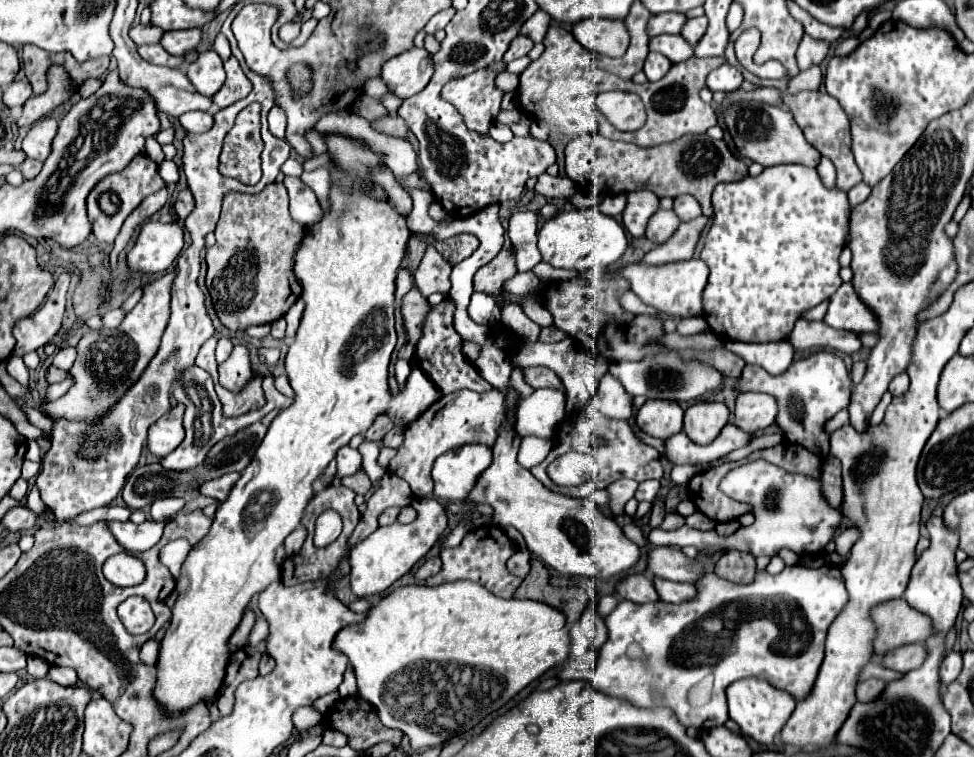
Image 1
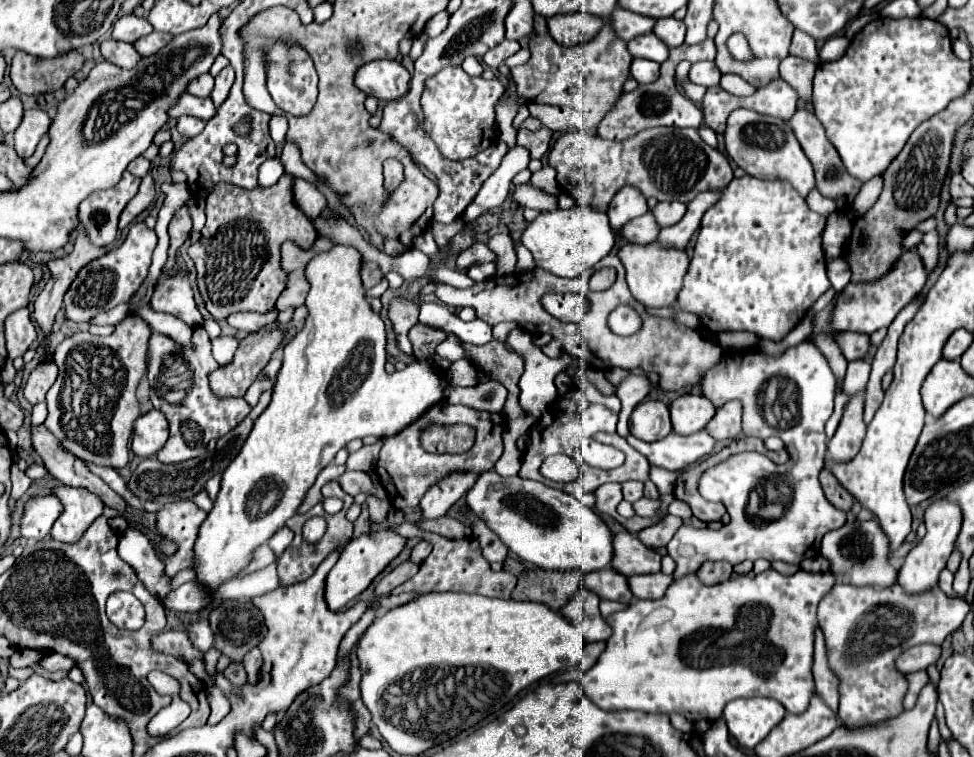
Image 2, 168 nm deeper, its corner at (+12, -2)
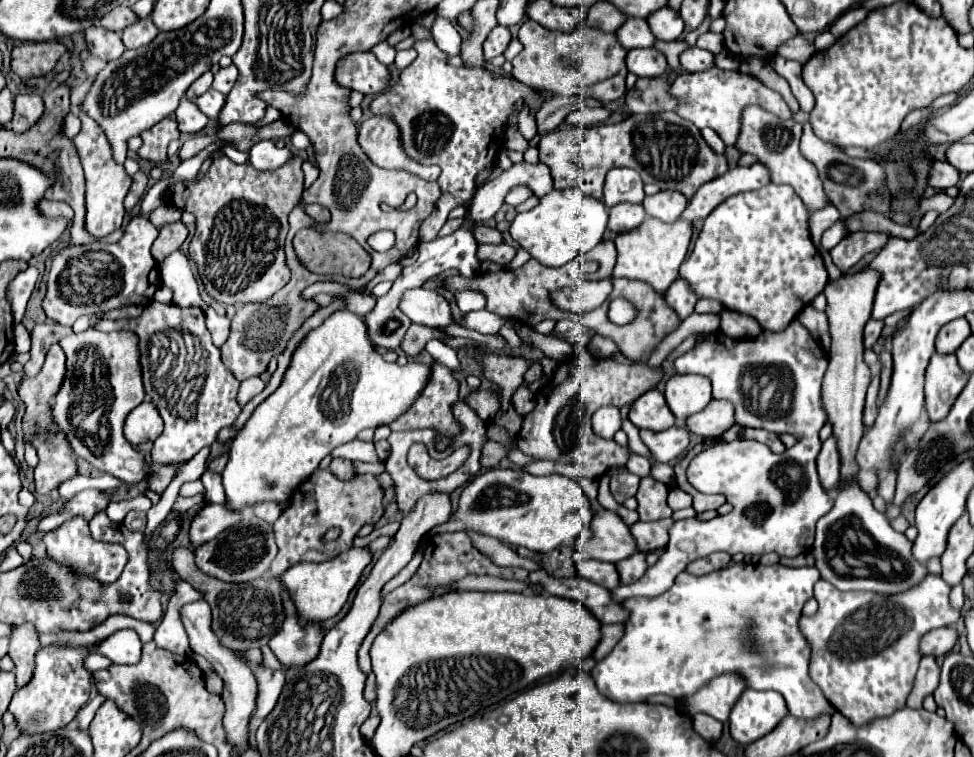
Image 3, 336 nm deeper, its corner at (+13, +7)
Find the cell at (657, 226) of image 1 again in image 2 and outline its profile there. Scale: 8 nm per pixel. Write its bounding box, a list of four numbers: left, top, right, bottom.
[619,213,659,245]

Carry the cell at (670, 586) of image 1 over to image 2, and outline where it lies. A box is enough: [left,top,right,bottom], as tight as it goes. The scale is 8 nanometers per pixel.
[629,573,673,599]

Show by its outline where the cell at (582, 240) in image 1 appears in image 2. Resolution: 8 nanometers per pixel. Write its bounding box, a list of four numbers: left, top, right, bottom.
[521,207,615,277]

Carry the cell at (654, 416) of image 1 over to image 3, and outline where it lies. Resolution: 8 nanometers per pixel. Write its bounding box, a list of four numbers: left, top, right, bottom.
[628,390,676,430]

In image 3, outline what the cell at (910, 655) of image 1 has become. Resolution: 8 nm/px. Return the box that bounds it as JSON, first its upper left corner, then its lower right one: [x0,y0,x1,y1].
[920,628,958,656]

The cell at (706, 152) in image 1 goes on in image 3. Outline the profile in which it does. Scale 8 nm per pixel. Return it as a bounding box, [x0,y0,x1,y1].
[540,112,728,198]

